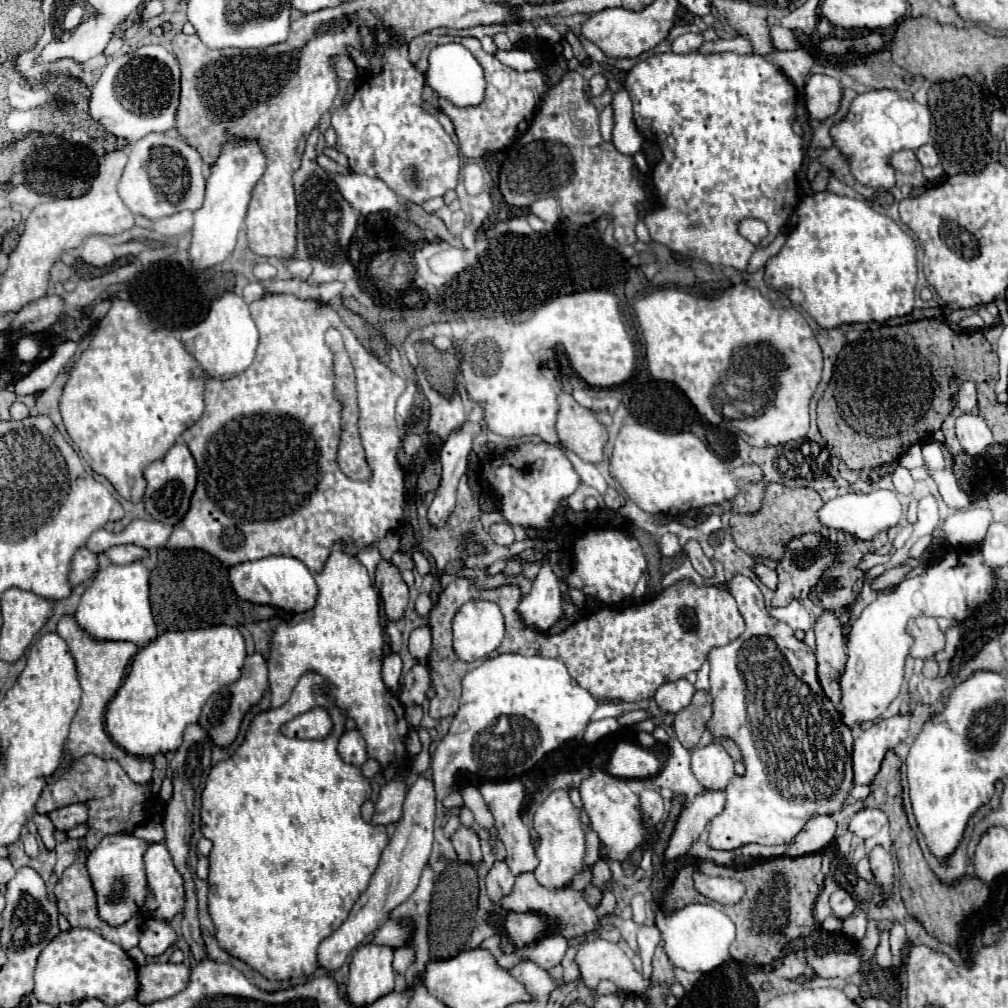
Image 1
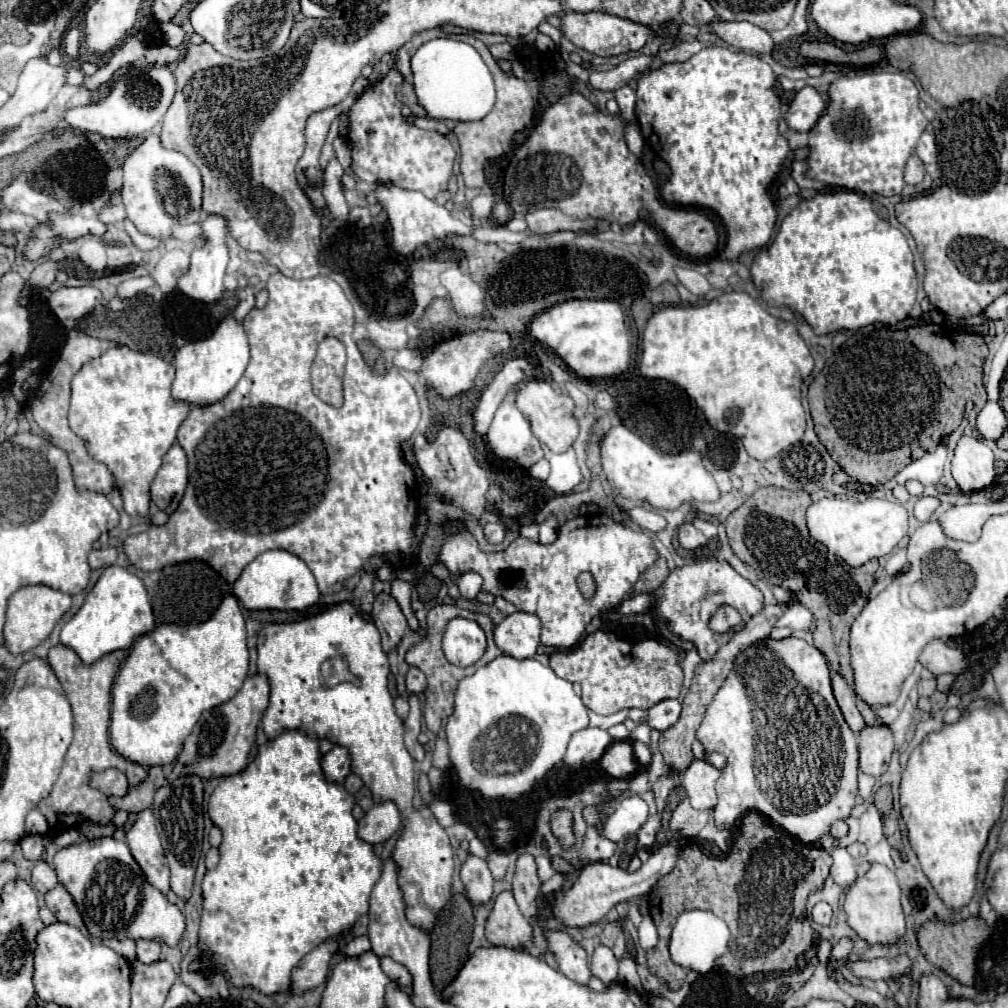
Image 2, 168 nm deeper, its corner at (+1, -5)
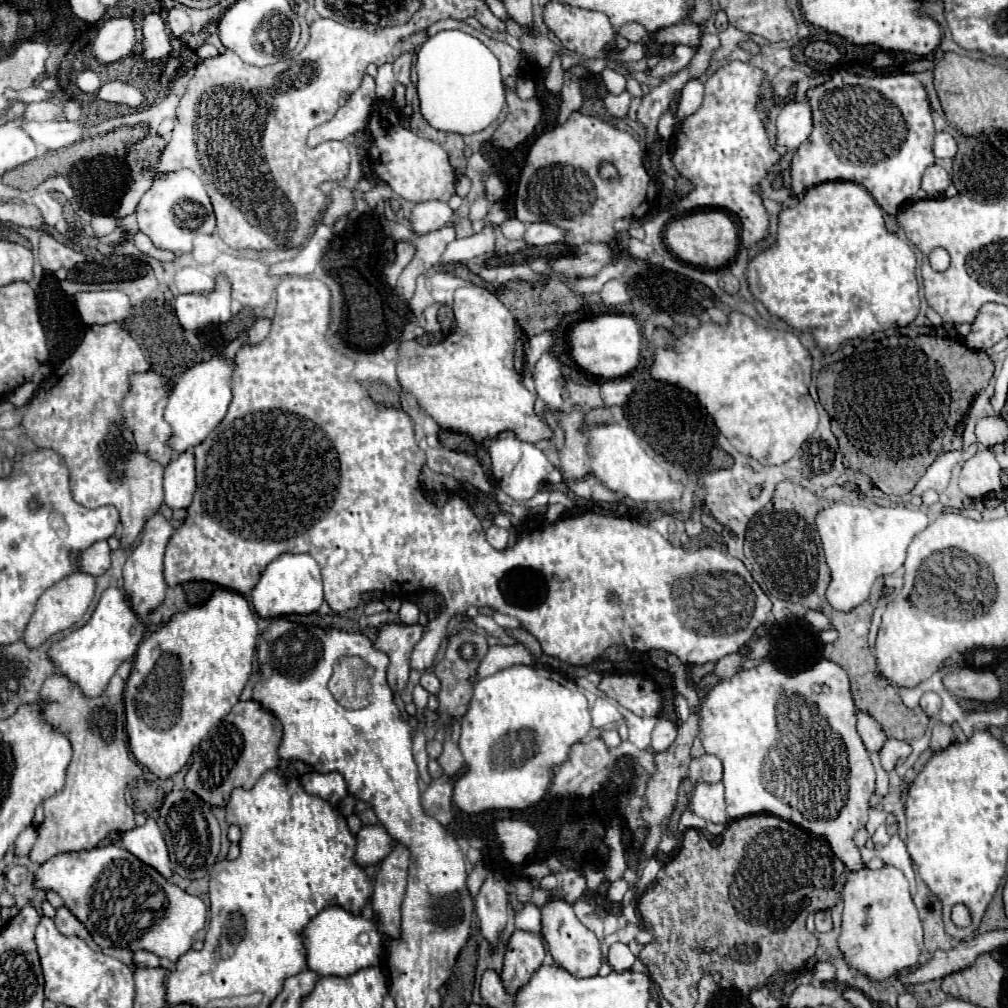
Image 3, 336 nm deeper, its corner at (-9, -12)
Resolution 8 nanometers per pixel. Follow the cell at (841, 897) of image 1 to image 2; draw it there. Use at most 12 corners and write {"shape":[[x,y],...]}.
{"shape":[[817,903],[811,911],[813,921],[829,925],[831,907]]}

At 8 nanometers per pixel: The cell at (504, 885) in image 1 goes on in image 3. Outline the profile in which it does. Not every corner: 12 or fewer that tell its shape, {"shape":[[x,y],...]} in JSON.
{"shape":[[515,930],[501,978],[513,994],[545,958],[539,934]]}

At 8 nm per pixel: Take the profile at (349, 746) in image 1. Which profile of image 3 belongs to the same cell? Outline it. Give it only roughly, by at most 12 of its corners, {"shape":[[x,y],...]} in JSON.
{"shape":[[339,772],[305,774],[303,788],[323,800],[341,802],[347,782]]}

